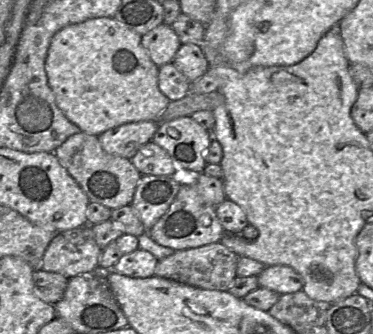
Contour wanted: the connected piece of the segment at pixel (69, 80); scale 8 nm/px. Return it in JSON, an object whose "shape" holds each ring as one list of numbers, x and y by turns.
{"shape":[[99,17,72,24,52,38,45,70,56,104,80,130,99,136,109,129,132,122,158,121,170,100,158,88,159,68,141,44,142,36,113,17]]}

